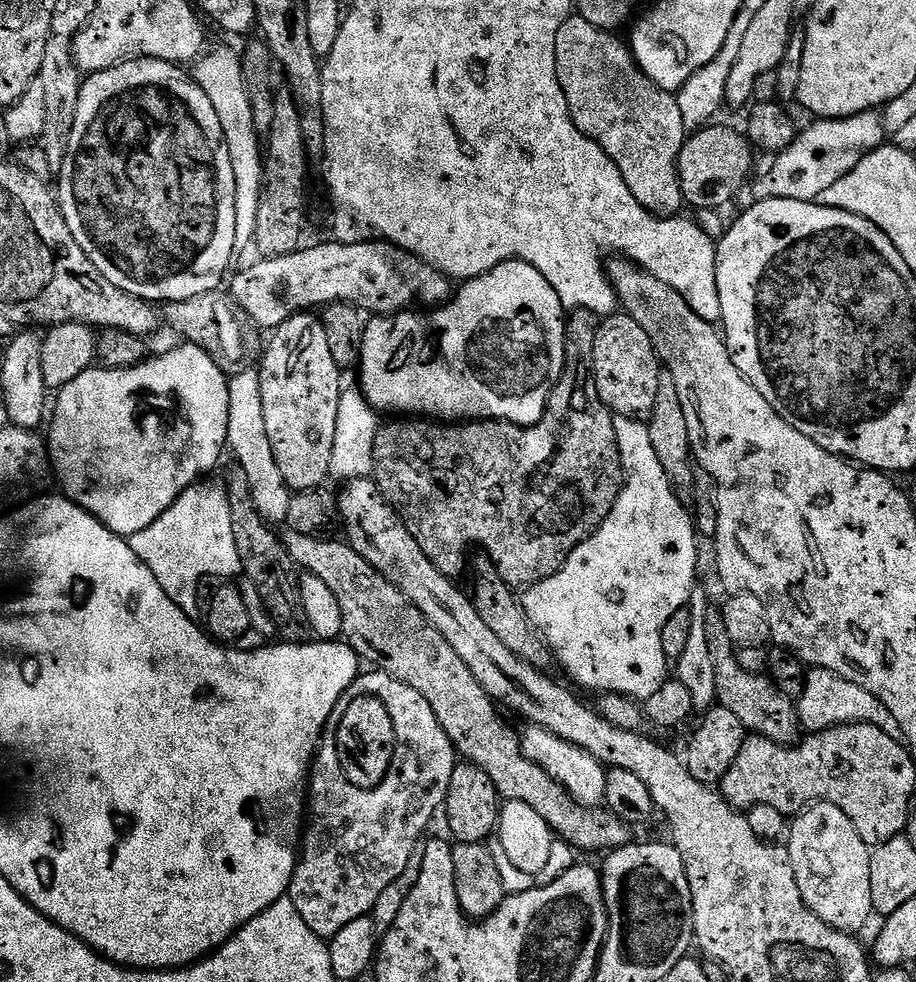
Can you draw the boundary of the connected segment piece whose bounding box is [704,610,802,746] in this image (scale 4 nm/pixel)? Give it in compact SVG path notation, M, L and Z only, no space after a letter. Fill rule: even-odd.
M705 611L706 646L710 649L710 662L714 666L714 686L719 707L731 710L742 721L742 726L753 736L761 736L775 744L793 745L801 735L800 719L796 717L796 705L786 694L772 685L767 675L746 674L738 666L738 651L730 634L726 634L723 611Z

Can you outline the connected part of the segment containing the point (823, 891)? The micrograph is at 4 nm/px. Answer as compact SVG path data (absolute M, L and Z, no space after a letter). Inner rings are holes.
M809 804L791 821L786 847L790 866L794 866L794 878L798 878L798 890L802 890L808 909L835 932L860 934L868 916L873 915L870 902L872 853L869 844L862 842L862 834L854 830L854 822L833 804Z

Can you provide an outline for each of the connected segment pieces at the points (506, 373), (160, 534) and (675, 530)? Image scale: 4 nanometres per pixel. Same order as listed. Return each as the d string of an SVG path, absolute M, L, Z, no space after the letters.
M507 260L494 270L486 274L476 276L472 280L463 281L455 289L454 295L448 303L441 304L438 308L433 308L427 312L424 310L409 310L398 312L390 316L376 316L367 321L362 338L362 354L358 365L360 381L358 387L368 399L371 408L377 413L384 412L409 412L412 418L435 418L440 422L483 422L485 420L499 420L509 424L517 424L523 428L528 428L532 424L537 424L546 410L546 402L554 390L554 386L560 380L560 375L564 369L564 325L566 323L566 309L564 303L558 298L554 286L521 260Z
M208 482L186 489L157 520L146 526L146 530L138 530L138 534L127 537L128 545L146 566L150 566L162 590L166 590L172 601L190 617L195 617L202 608L200 580L207 576L232 578L240 568L234 526L230 522L228 489L223 483L204 483Z
M617 416L614 434L618 438L623 480L610 514L590 539L583 540L569 554L559 572L523 589L522 603L528 621L552 651L558 668L560 664L577 689L589 688L595 694L613 692L643 702L670 676L670 661L662 650L662 626L670 622L670 614L689 607L692 593L697 591L698 533L693 513L684 509L685 501L668 480L666 470L662 470L658 454L654 454L647 423Z

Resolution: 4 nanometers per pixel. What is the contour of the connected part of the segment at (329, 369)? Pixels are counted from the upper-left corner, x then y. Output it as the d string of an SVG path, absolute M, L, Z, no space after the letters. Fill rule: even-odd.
M316 314L292 316L282 326L271 333L272 341L267 341L258 361L258 371L262 382L262 415L266 418L266 438L270 438L270 450L274 452L274 462L282 472L286 486L293 493L305 492L321 487L329 479L330 454L334 450L334 430L338 428L338 402L342 391L340 376L342 370L330 355L330 345L326 343L323 319Z

